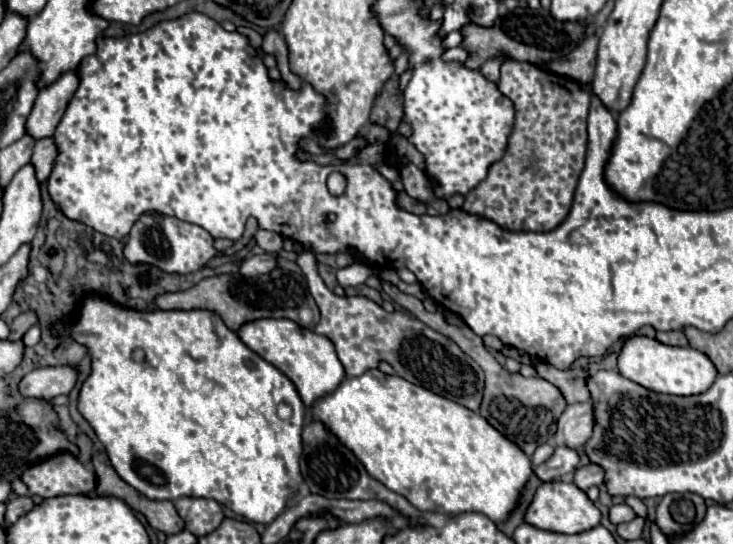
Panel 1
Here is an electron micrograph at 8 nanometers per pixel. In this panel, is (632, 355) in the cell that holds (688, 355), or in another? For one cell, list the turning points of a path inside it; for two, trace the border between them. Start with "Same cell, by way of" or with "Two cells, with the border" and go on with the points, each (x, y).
Same cell, by way of (633, 350)

